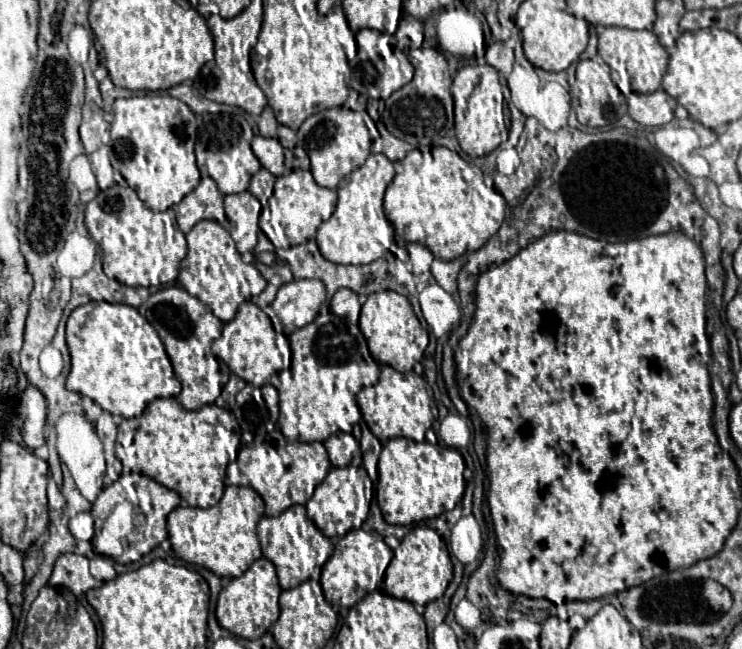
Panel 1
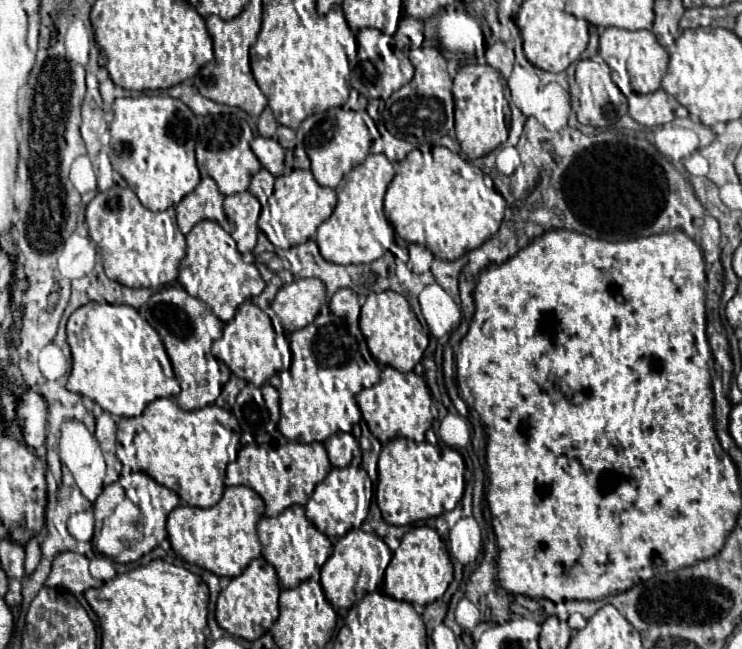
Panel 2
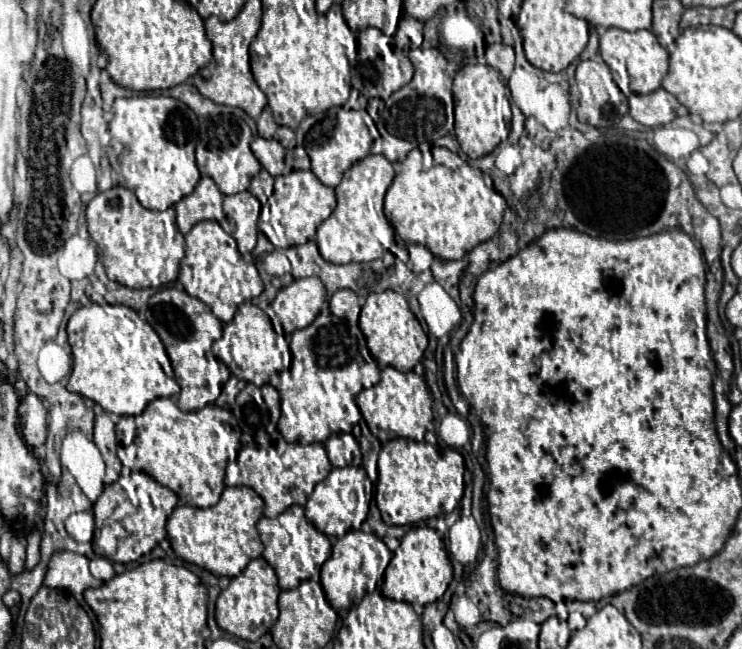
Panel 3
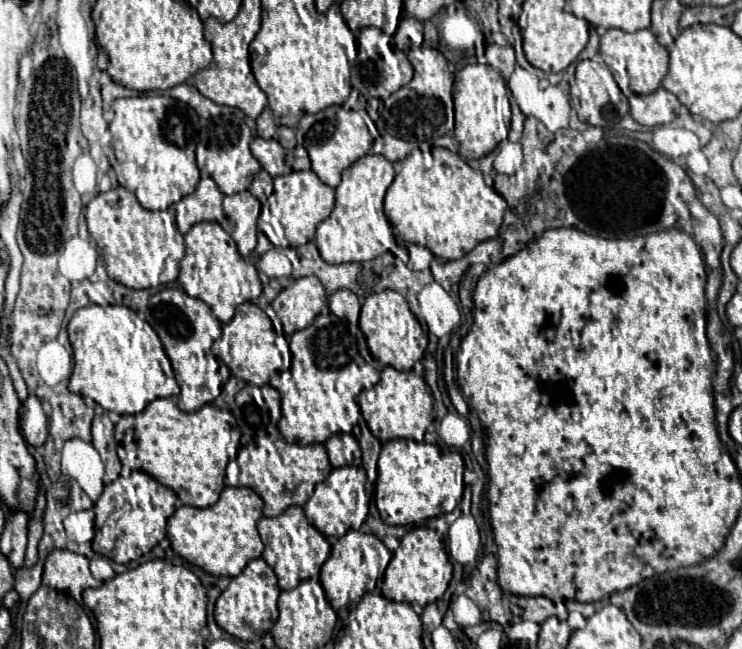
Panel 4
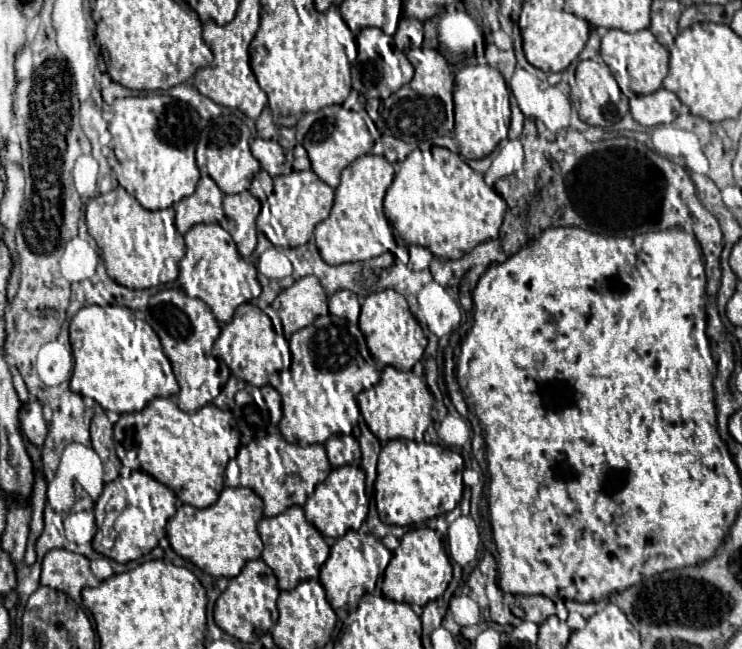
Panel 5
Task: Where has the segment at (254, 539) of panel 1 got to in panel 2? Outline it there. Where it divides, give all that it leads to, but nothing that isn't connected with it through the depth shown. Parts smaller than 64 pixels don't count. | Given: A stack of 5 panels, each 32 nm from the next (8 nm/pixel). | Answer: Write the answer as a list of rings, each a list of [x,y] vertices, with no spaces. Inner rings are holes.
[[[228,486],[222,500],[212,508],[178,506],[168,516],[168,540],[182,560],[202,566],[216,576],[240,576],[244,568],[262,556],[256,524],[264,516],[262,498],[248,486]]]

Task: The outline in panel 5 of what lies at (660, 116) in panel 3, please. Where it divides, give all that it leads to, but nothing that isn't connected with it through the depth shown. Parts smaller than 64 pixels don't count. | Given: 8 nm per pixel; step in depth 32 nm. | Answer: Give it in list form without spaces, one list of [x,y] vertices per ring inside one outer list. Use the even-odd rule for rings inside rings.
[[[660,88],[646,96],[632,96],[630,98],[630,112],[636,122],[642,126],[660,126],[672,122],[682,104],[678,96],[666,88]]]

